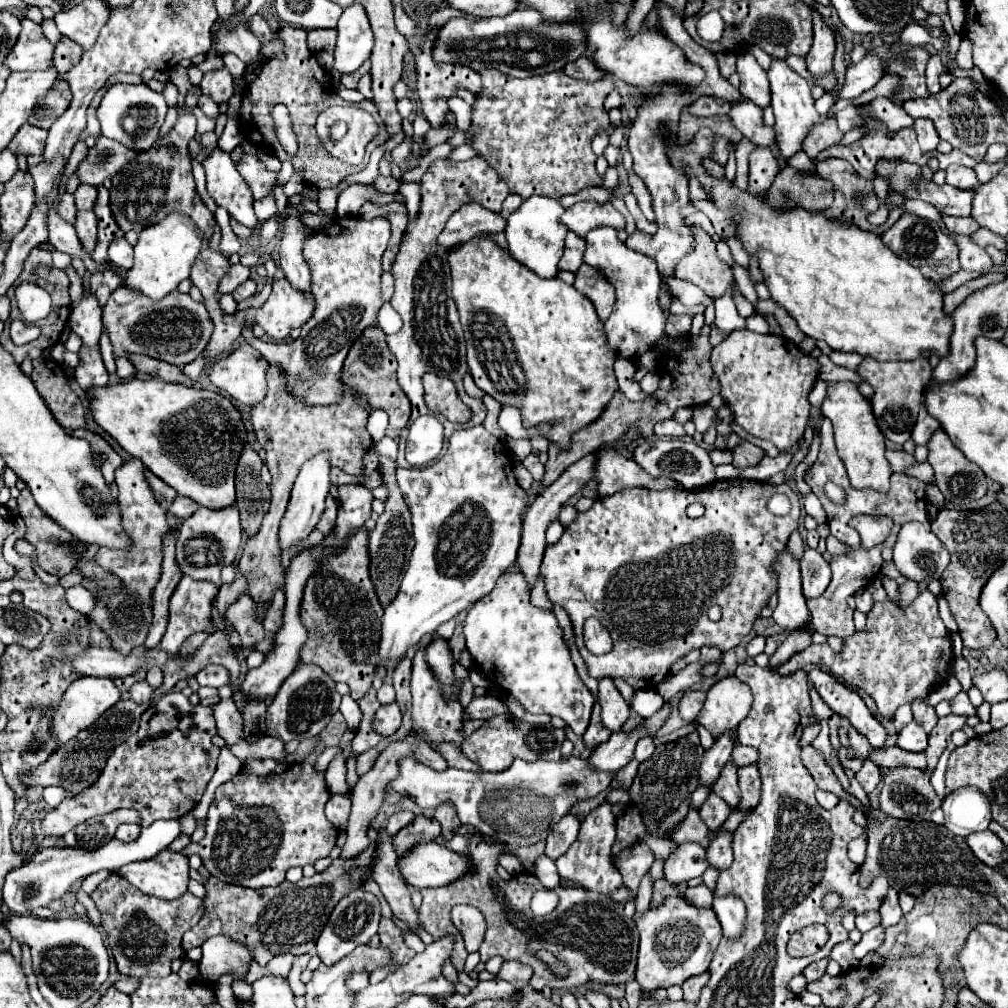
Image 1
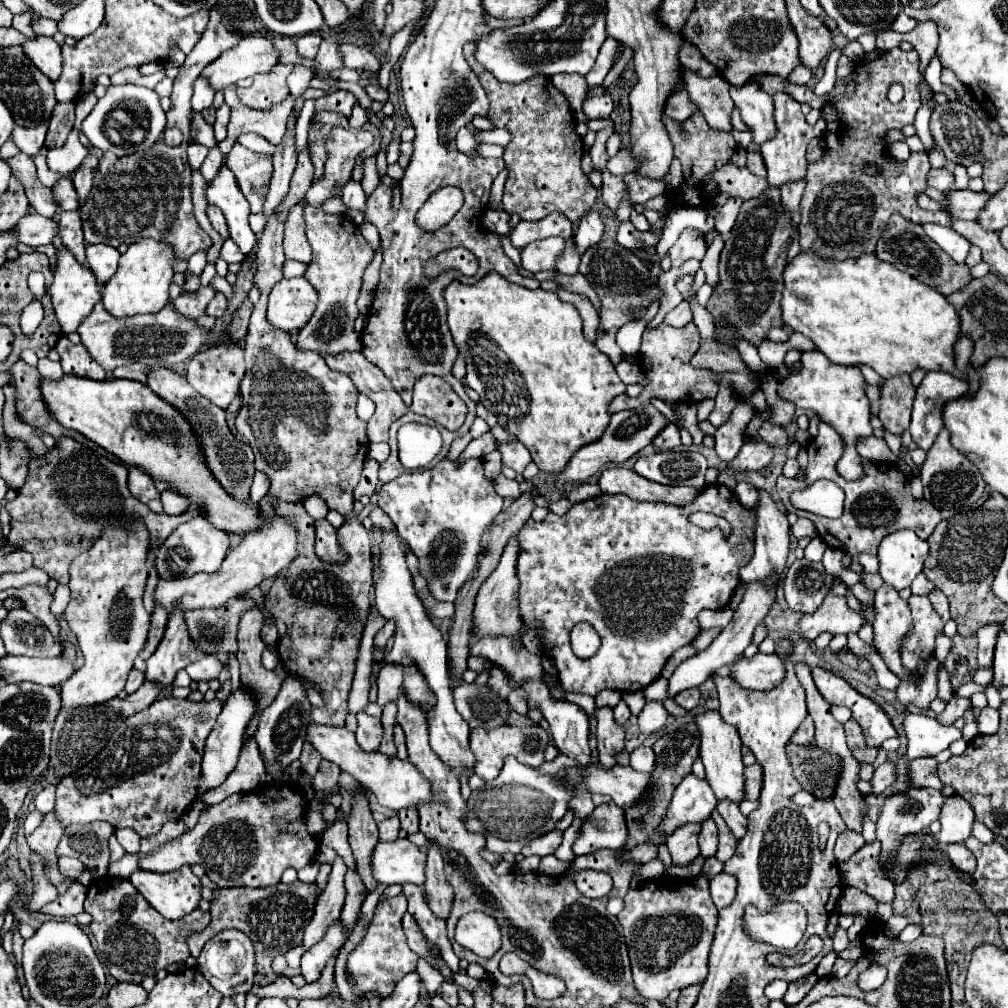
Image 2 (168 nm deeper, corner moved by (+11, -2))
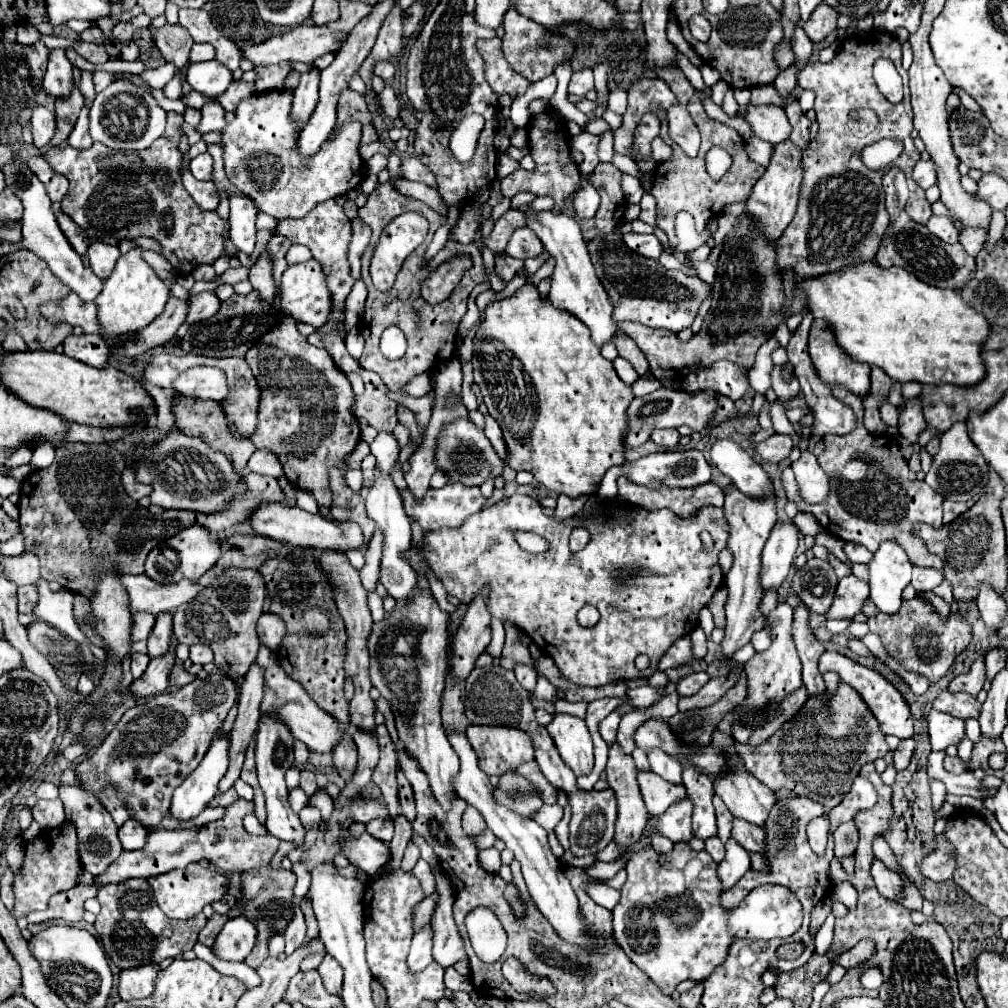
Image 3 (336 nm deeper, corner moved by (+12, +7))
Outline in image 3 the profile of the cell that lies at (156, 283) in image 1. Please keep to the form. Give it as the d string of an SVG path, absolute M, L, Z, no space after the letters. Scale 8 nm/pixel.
M131 250L121 256L113 274L103 280L103 292L97 296L97 318L101 326L101 336L109 342L115 336L125 336L139 332L149 326L163 310L169 300L169 290L161 278L155 276L153 268L141 258L141 250Z

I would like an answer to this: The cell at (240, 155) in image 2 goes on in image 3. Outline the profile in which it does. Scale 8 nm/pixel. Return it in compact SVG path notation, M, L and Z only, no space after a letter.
M267 90L265 94L253 94L239 102L237 116L221 130L221 146L225 172L231 184L243 190L261 212L285 220L301 218L319 202L335 196L345 196L357 188L367 168L359 154L361 122L335 124L333 138L321 144L317 154L303 158L297 150L297 122L291 120L293 94L287 90Z

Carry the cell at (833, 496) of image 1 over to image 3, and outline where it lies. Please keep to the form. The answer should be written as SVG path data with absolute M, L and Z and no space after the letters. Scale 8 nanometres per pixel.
M803 452L797 462L791 464L801 497L810 504L822 503L829 494L829 482L821 466L817 464L817 458L811 452Z

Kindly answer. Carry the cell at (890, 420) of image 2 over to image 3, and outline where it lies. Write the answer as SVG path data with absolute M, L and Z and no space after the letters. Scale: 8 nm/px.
M919 398L905 400L905 408L901 408L899 412L901 412L901 416L899 416L899 432L901 432L903 438L907 438L911 444L915 444L919 434L927 428L927 422L925 422L923 412L921 412Z

